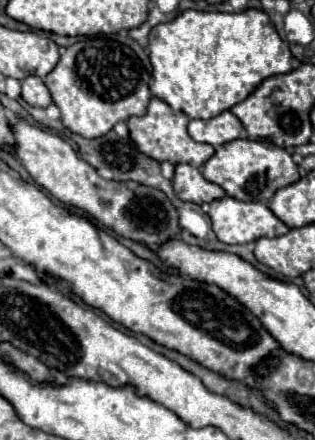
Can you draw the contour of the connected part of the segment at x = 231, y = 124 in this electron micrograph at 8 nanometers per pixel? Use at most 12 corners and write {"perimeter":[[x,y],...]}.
{"perimeter":[[230,111],[208,121],[192,119],[188,133],[194,141],[214,147],[244,135]]}

